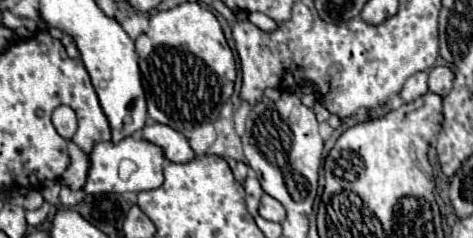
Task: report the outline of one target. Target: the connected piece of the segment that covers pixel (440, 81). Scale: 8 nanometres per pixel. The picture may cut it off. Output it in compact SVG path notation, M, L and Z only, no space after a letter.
M433 67L429 71L429 91L439 93L439 95L447 95L453 87L453 79L455 73L449 67Z

